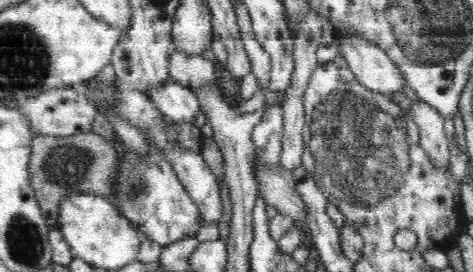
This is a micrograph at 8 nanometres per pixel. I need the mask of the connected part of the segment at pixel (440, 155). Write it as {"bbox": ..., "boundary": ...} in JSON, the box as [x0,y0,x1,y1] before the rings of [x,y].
{"bbox":[411,100,450,167],"boundary":[[[422,100],[412,102],[411,110],[413,120],[420,128],[420,141],[427,156],[435,164],[450,167],[449,140],[444,131],[445,118],[438,109]]]}

